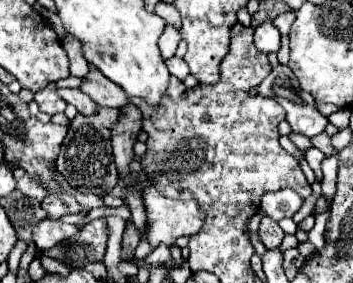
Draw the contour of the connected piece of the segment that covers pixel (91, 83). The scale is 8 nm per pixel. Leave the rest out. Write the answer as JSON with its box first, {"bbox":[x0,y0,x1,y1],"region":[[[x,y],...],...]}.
{"bbox":[80,67,128,109],"region":[[[90,67],[90,73],[84,77],[84,83],[80,89],[102,107],[122,109],[128,103],[126,93],[116,83],[106,79],[96,67]]]}

